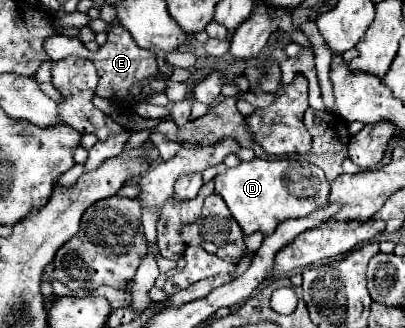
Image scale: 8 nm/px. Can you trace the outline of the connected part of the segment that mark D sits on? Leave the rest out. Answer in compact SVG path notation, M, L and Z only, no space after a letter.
M253 159L249 163L241 163L235 169L227 169L225 173L215 177L215 193L219 193L235 221L241 225L245 235L261 231L271 235L275 227L293 217L307 217L327 203L329 197L329 181L325 173L301 159Z

